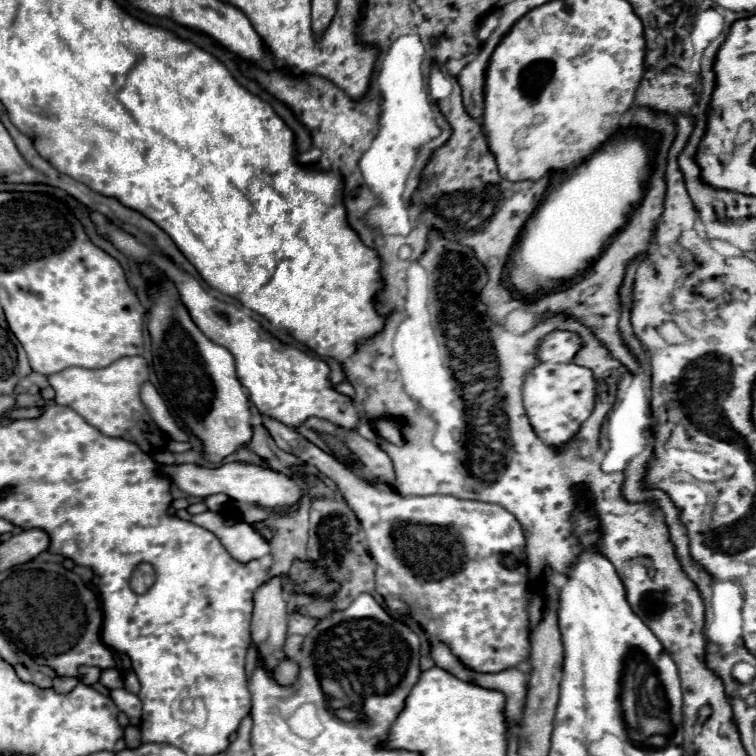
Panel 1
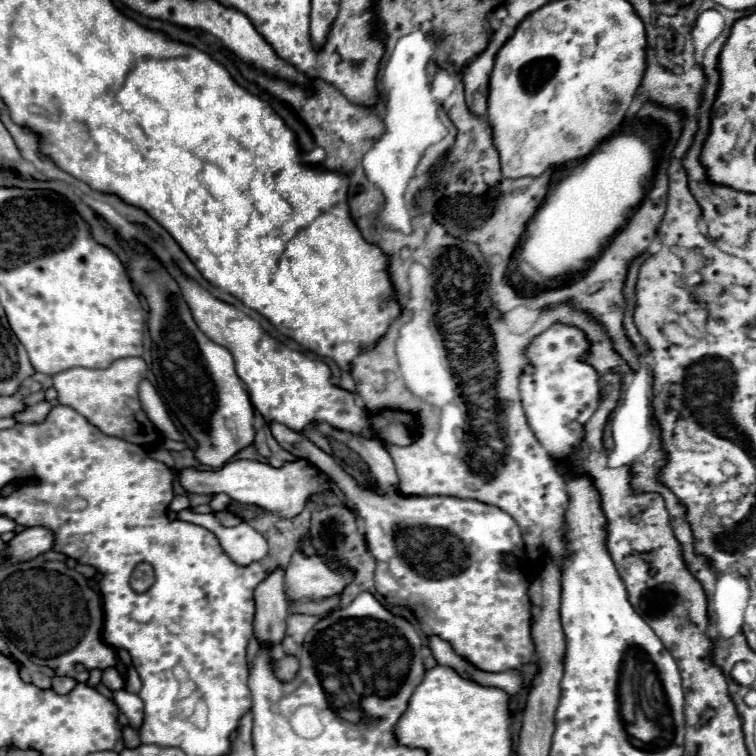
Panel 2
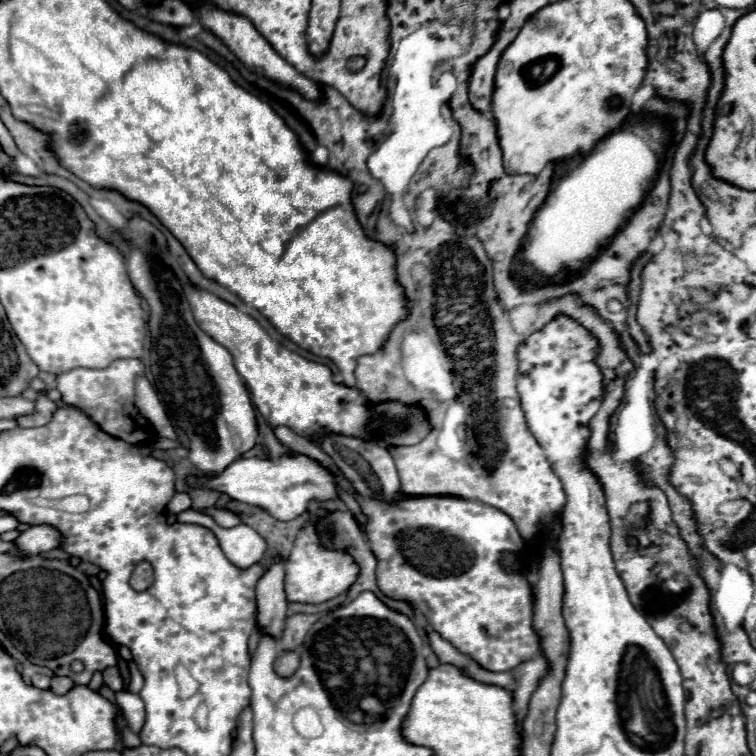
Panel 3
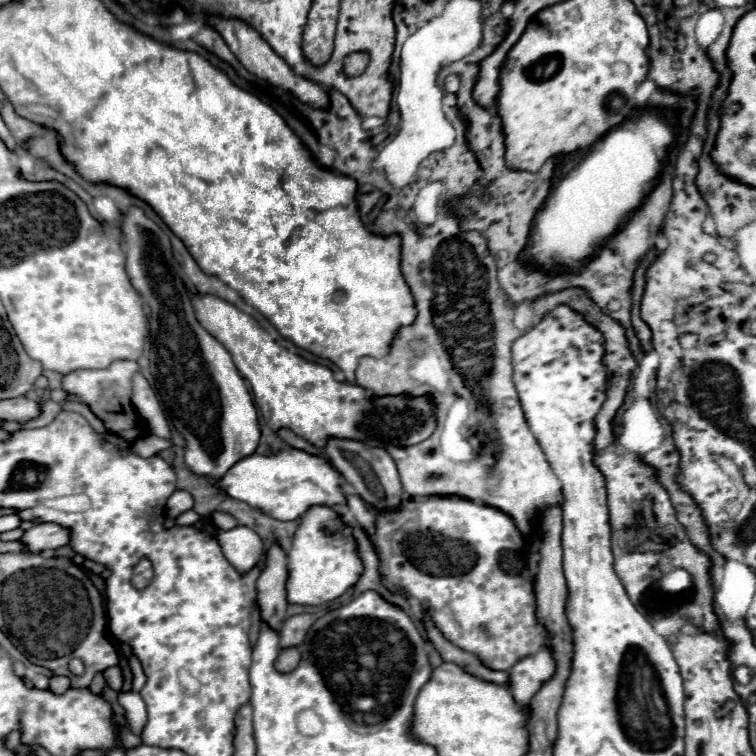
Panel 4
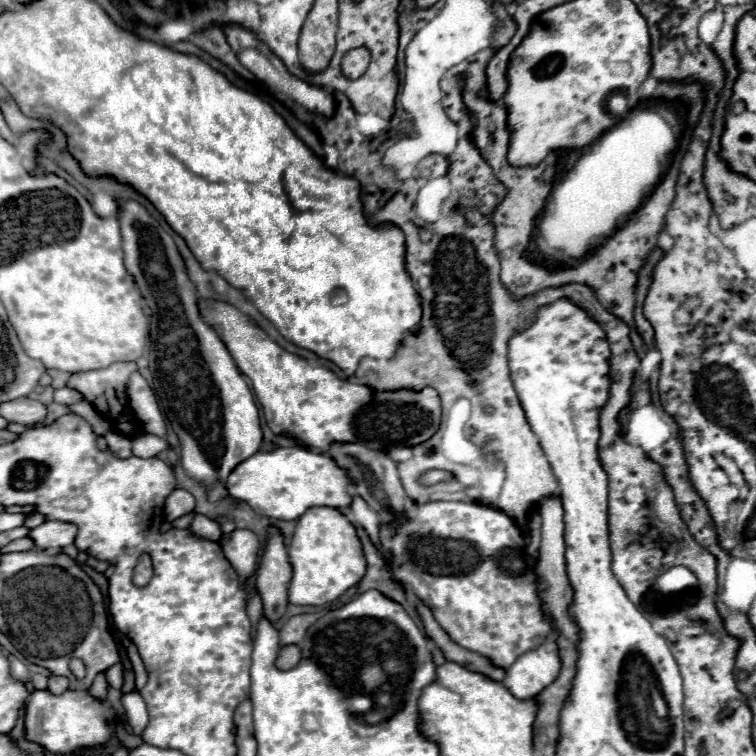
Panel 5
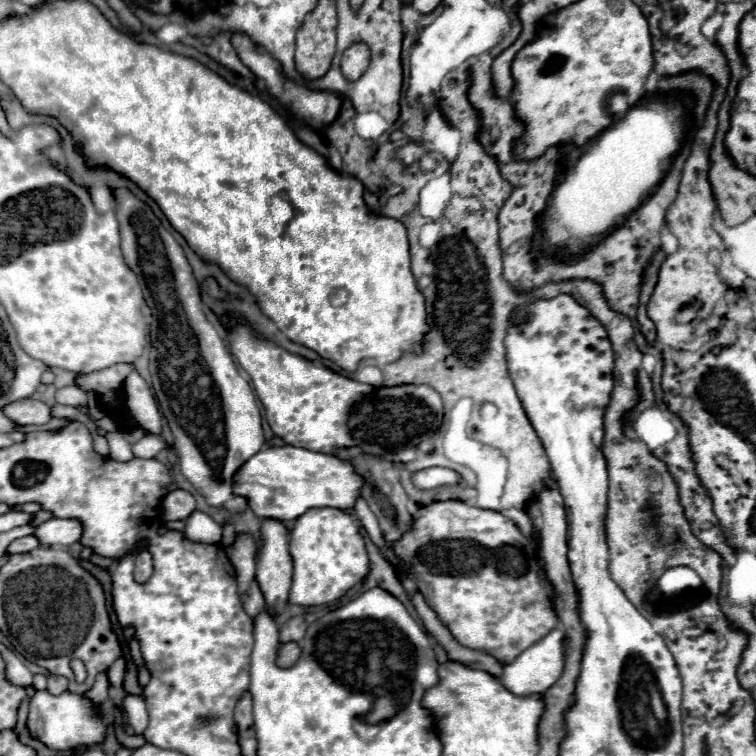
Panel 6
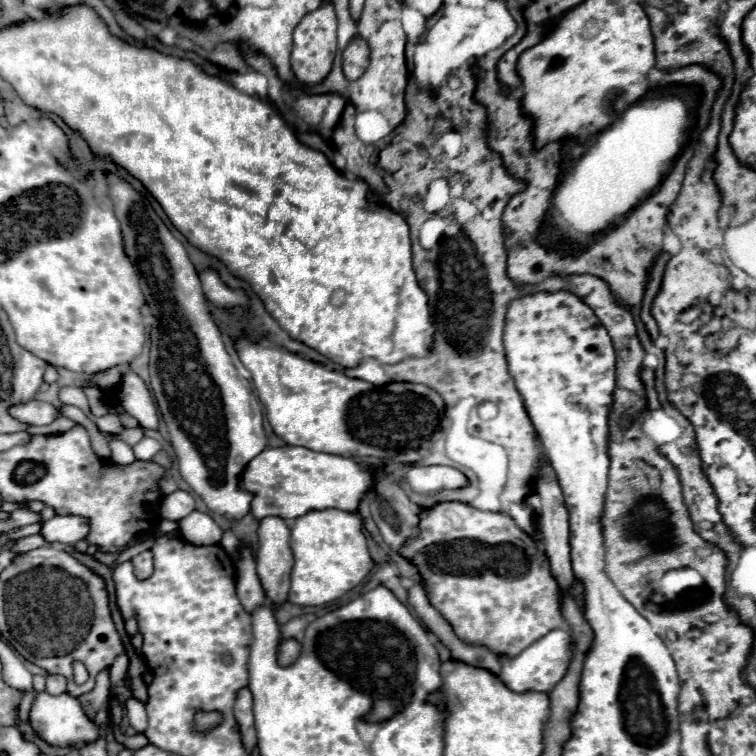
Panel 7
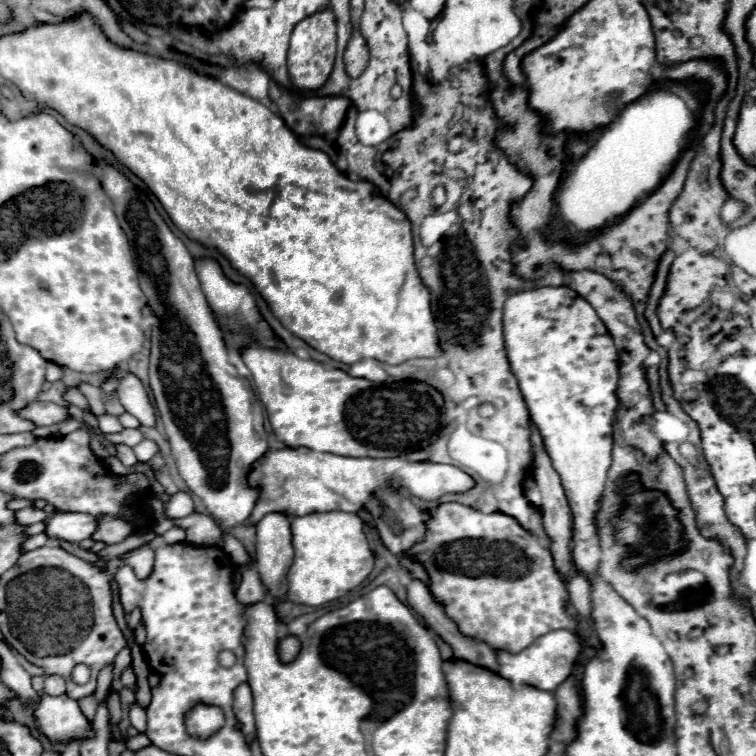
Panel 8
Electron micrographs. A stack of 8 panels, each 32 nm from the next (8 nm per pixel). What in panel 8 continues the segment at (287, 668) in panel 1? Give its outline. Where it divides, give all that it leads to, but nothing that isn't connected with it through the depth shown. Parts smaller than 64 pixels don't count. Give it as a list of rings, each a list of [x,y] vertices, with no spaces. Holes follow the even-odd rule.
[[[286,636],[280,640],[278,644],[278,656],[280,656],[280,662],[284,664],[290,664],[300,652],[300,640],[296,636]]]

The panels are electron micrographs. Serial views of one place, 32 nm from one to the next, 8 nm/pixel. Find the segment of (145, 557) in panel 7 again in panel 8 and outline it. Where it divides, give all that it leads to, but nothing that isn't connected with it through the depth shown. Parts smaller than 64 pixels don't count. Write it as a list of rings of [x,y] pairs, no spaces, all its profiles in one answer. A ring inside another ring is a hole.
[[[150,546],[140,548],[136,554],[128,556],[122,560],[122,564],[130,564],[136,572],[138,578],[148,578],[152,574],[152,564],[154,564],[154,550]]]

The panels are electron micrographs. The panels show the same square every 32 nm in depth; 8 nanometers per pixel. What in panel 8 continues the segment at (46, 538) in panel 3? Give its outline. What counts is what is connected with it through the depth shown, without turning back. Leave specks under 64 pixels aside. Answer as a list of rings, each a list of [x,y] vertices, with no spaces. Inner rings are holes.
[[[56,512],[46,522],[48,538],[74,542],[74,544],[86,540],[94,530],[96,530],[96,520],[92,520],[92,516],[84,516],[76,512]]]

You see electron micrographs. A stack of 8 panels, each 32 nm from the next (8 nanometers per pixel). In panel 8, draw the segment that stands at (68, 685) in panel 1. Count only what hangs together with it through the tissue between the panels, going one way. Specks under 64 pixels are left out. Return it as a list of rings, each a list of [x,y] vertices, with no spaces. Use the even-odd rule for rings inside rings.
[[[46,676],[44,692],[50,696],[60,696],[66,692],[66,680],[62,676]]]

